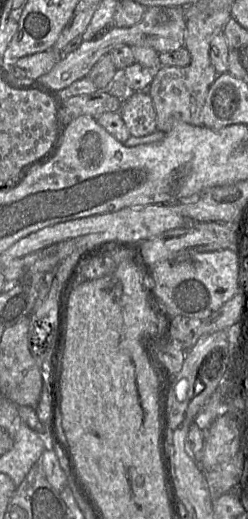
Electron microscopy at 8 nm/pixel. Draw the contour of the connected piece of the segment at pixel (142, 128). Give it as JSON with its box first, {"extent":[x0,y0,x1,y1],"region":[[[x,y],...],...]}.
{"extent":[119,91,157,137],"region":[[[146,91],[132,92],[122,99],[119,113],[132,136],[142,137],[157,130],[156,111]]]}

